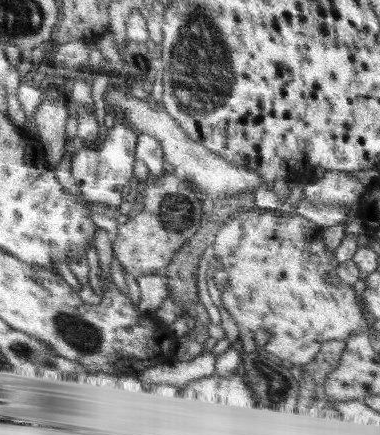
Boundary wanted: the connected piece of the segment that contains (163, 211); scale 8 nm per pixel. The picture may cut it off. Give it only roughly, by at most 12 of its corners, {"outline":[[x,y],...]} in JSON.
{"outline":[[149,176],[143,209],[112,234],[125,273],[161,272],[198,238],[205,195]]}

